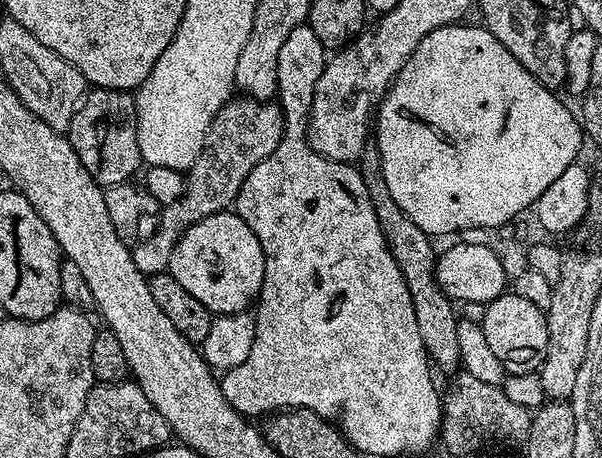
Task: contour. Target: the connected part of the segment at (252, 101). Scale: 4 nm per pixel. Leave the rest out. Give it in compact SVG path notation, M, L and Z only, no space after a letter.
M248 96L230 97L211 124L203 152L199 152L195 164L185 174L183 196L179 196L175 204L164 207L157 230L147 240L132 247L135 268L147 276L166 273L171 252L175 252L175 244L179 244L183 232L187 232L191 224L207 220L207 216L226 213L236 203L243 180L247 180L253 169L275 152L284 131L285 113L276 101Z

